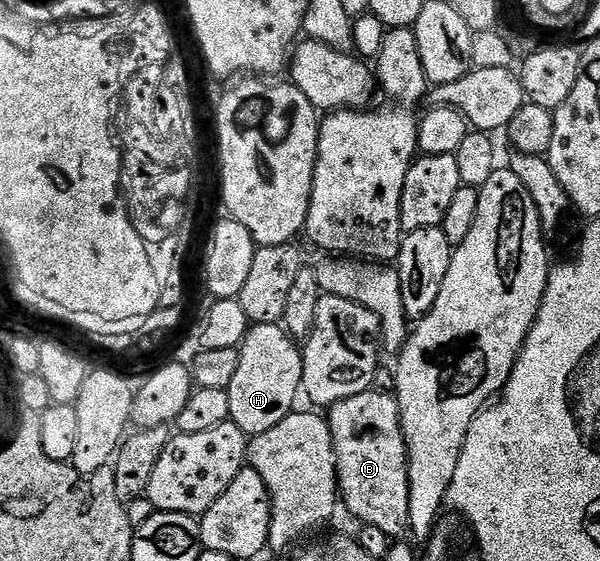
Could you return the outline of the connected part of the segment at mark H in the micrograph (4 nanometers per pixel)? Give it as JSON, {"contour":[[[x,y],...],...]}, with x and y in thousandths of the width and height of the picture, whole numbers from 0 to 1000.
{"contour":[[[420,579],[405,601],[405,615],[398,619],[402,649],[395,649],[395,665],[388,668],[388,684],[377,695],[382,706],[383,750],[395,756],[407,774],[423,777],[435,770],[448,770],[455,756],[468,756],[493,729],[492,708],[497,711],[505,686],[505,627],[493,604],[478,594],[470,579]]]}

